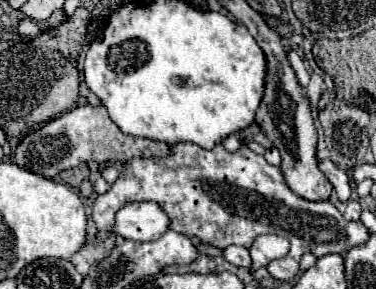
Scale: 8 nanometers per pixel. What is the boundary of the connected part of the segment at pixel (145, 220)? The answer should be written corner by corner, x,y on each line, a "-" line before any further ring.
131,202
129,206
123,206
115,216
115,234
147,242
157,240
161,234
165,234
169,228
169,216
165,210
155,202

